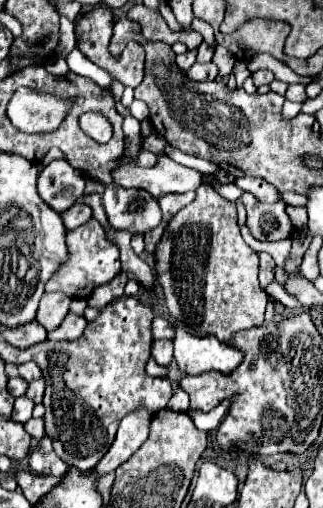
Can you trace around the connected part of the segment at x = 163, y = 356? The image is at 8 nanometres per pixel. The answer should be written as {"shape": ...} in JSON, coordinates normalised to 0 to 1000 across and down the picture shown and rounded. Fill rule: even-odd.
{"shape":[[[517,667],[474,671],[474,691],[467,691],[467,699],[480,703],[486,719],[523,722],[529,711],[536,711],[536,671],[517,671]]]}

